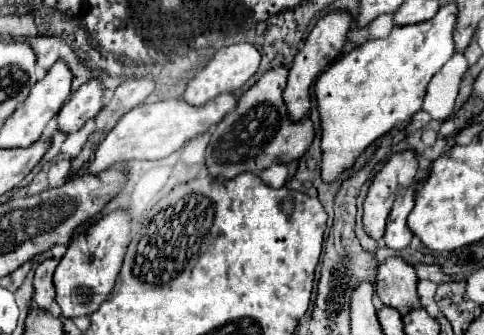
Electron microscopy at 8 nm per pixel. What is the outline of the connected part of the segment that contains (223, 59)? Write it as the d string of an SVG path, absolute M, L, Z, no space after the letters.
M234 44L228 48L222 48L218 52L214 52L214 56L208 60L208 64L198 70L186 84L186 92L184 92L184 100L192 106L200 106L206 100L212 100L214 96L228 92L228 90L240 90L248 78L252 78L258 70L260 64L260 54L252 44Z

